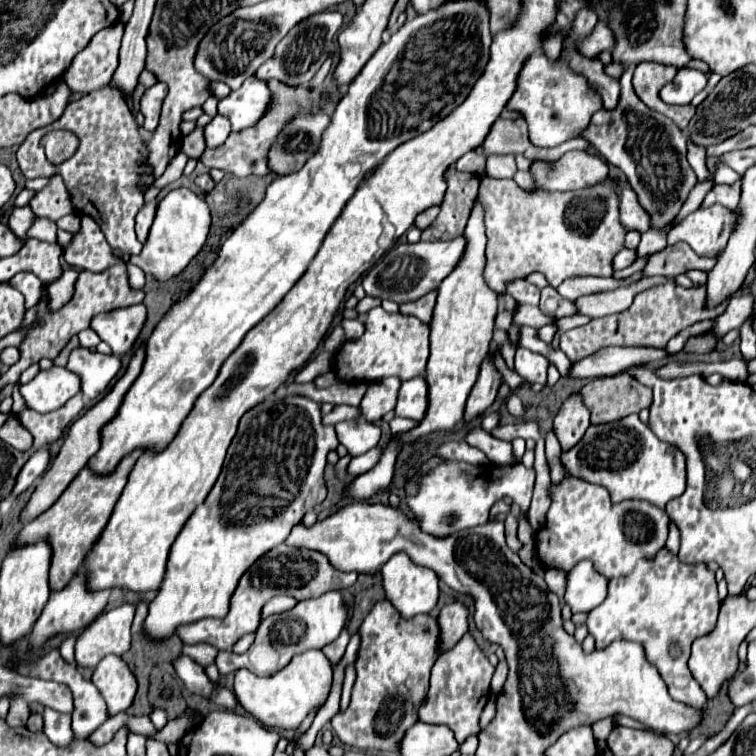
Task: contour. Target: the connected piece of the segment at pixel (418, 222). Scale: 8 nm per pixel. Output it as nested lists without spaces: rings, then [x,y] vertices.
[[[440,205],[425,210],[416,217],[414,223],[415,226],[420,228],[421,230],[428,228],[438,216],[440,210],[441,210]]]

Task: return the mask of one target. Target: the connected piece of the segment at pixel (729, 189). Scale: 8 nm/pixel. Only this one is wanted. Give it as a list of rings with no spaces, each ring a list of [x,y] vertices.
[[[737,180],[731,186],[713,186],[703,200],[701,207],[709,207],[714,203],[719,203],[729,210],[735,210],[737,202],[740,200],[741,188],[741,180]]]

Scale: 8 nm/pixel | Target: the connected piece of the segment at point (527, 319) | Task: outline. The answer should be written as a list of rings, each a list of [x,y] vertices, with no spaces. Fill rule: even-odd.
[[[519,306],[519,312],[513,316],[513,324],[517,326],[531,326],[531,328],[541,328],[545,324],[553,324],[555,320],[551,316],[545,316],[539,308],[535,306]]]

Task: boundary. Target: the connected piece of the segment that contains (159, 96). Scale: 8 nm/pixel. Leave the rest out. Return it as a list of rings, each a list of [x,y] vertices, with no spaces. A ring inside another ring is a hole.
[[[157,82],[153,88],[147,88],[147,92],[141,98],[141,112],[145,116],[143,128],[149,132],[153,132],[159,124],[159,112],[165,94],[167,94],[167,86],[163,82]]]

